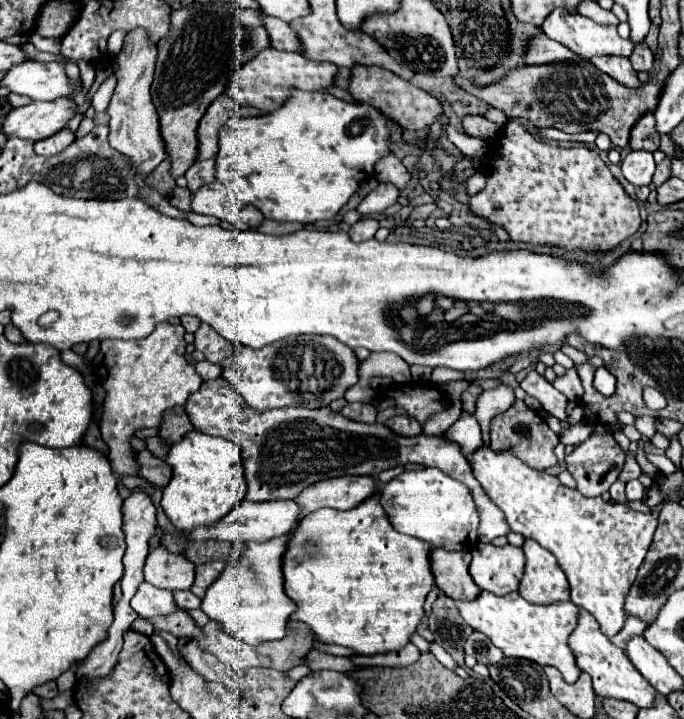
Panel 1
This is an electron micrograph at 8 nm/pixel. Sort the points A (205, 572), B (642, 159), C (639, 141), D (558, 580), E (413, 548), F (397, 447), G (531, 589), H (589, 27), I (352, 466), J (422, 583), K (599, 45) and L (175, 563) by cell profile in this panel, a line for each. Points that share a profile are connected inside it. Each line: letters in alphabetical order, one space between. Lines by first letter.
A
B
C
D G
E J
F I
H K
L

